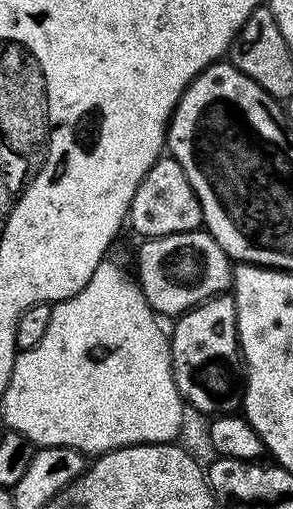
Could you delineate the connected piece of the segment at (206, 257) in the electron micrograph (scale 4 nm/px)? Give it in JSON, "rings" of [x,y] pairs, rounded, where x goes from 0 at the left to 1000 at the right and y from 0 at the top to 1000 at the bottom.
{"rings":[[[703,450],[648,452],[590,464],[505,468],[478,473],[474,540],[468,552],[488,580],[532,619],[635,617],[737,578],[758,578],[792,560],[795,515],[771,495],[727,472]]]}

